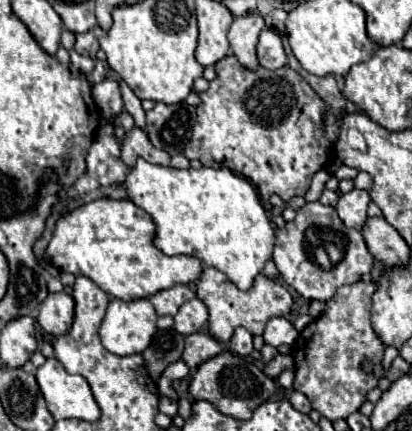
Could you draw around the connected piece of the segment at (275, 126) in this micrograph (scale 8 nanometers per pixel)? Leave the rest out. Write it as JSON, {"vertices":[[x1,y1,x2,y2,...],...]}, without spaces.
{"vertices":[[234,55,224,57,214,67,218,77,210,81,208,91,198,93,202,99,196,109,198,121,192,129,192,139,186,145,184,155,188,159,198,159,204,167,226,167,232,173,246,177,258,189,262,199,268,199,274,193,282,201,288,201,296,195,306,195,314,173,324,169,332,157,332,147,340,135,338,117,328,111,314,89,290,67,276,71,264,67,246,69]]}

